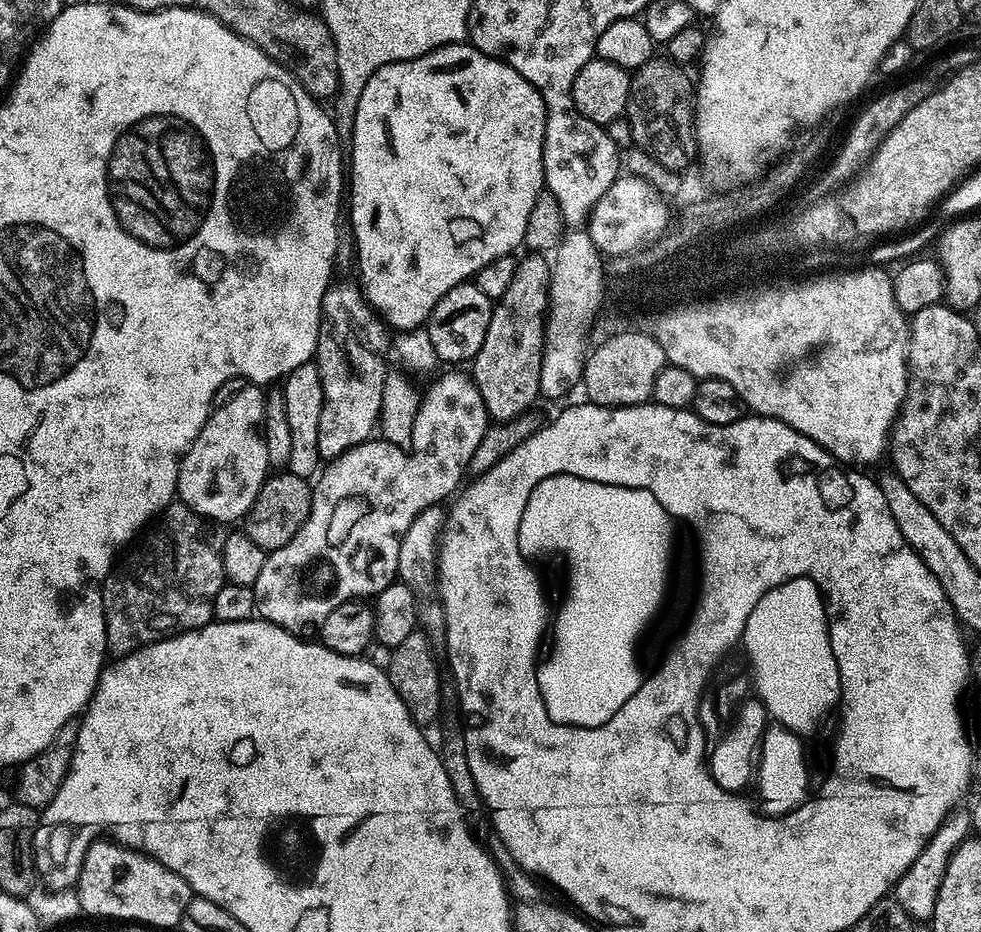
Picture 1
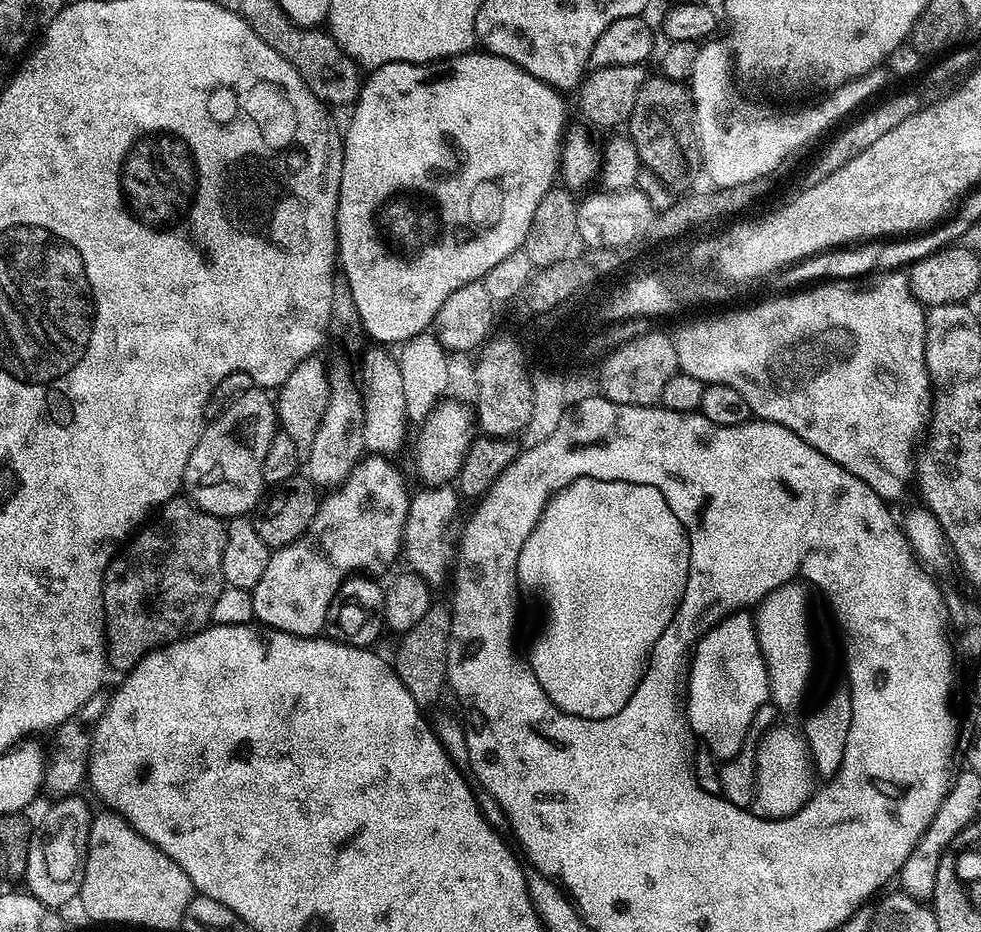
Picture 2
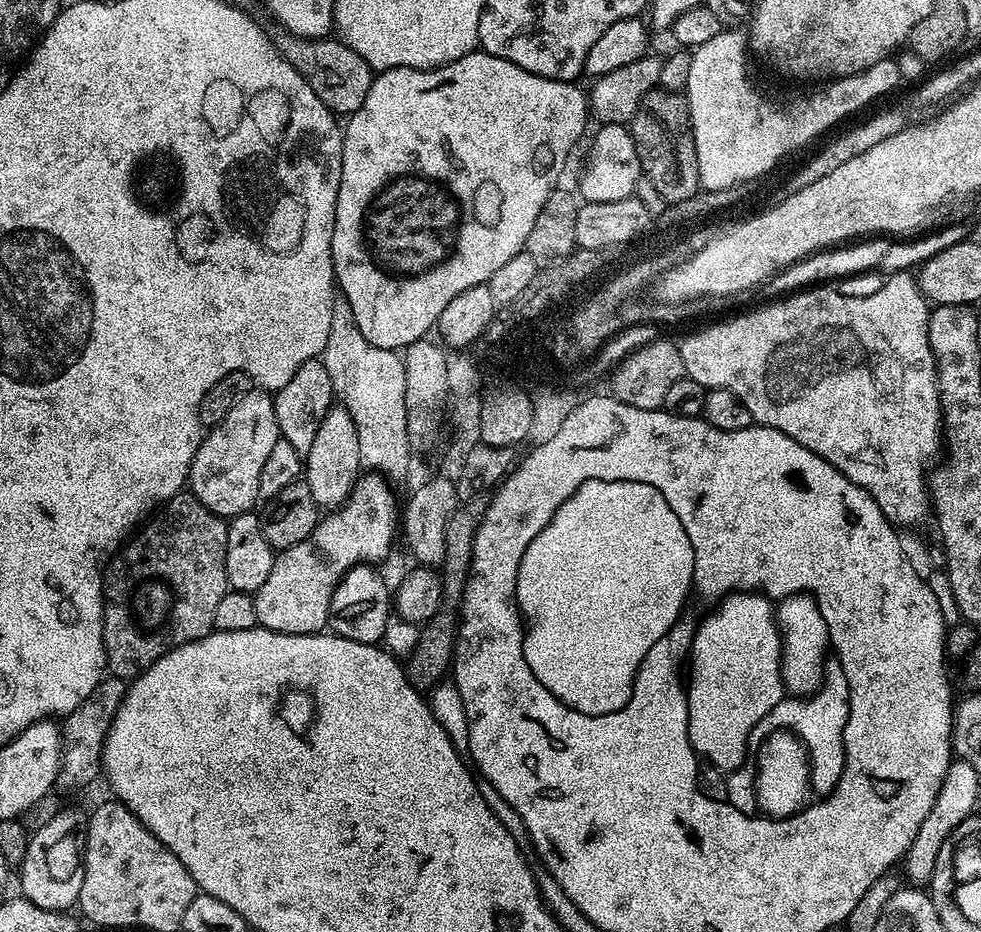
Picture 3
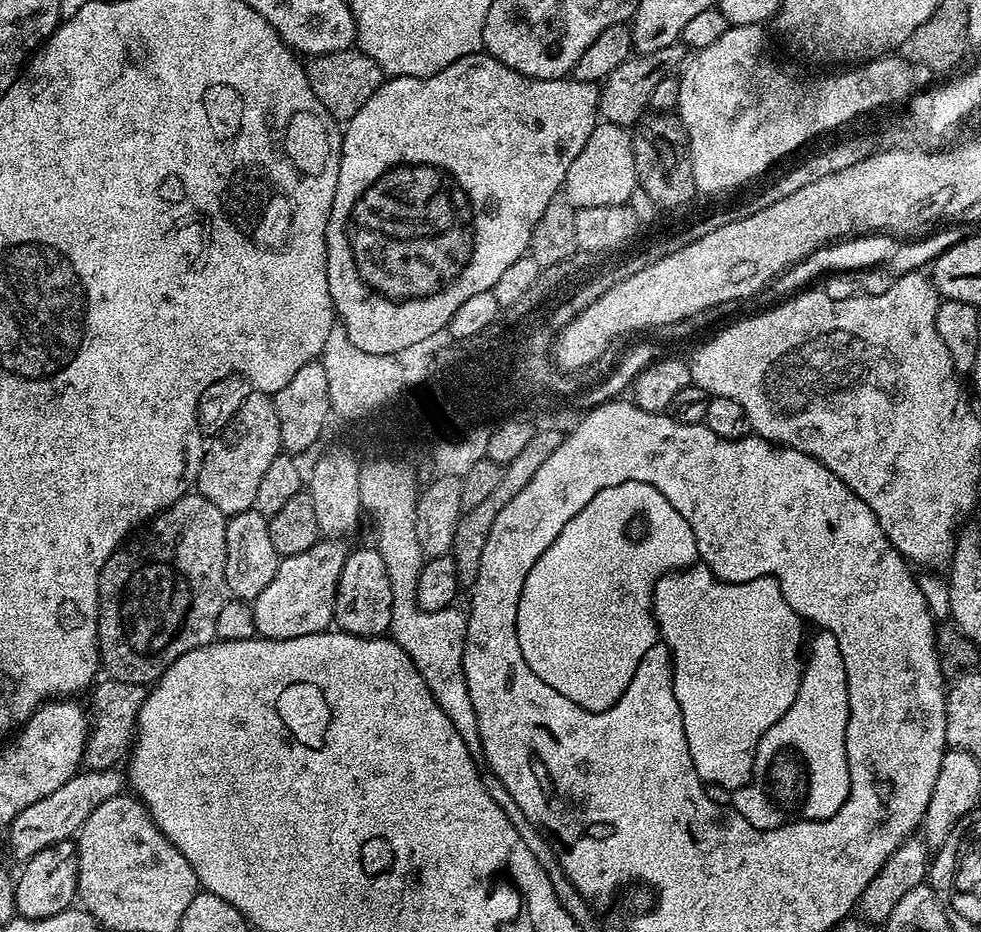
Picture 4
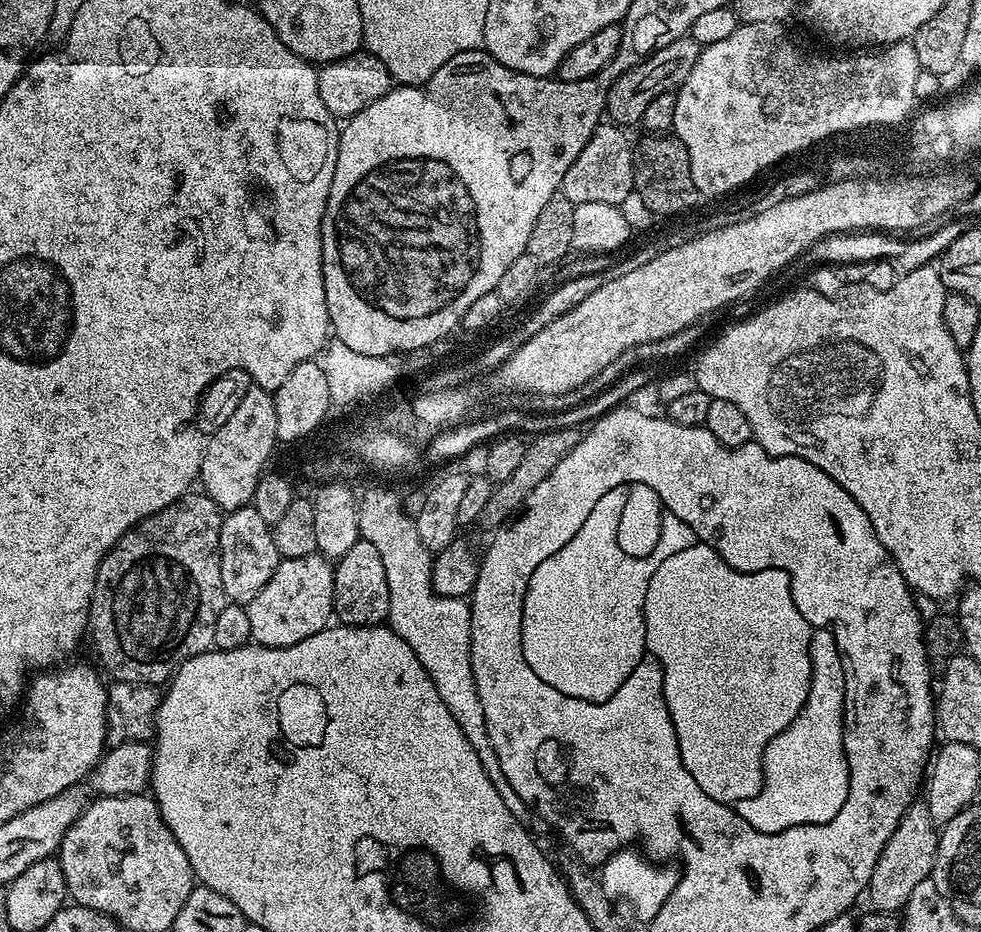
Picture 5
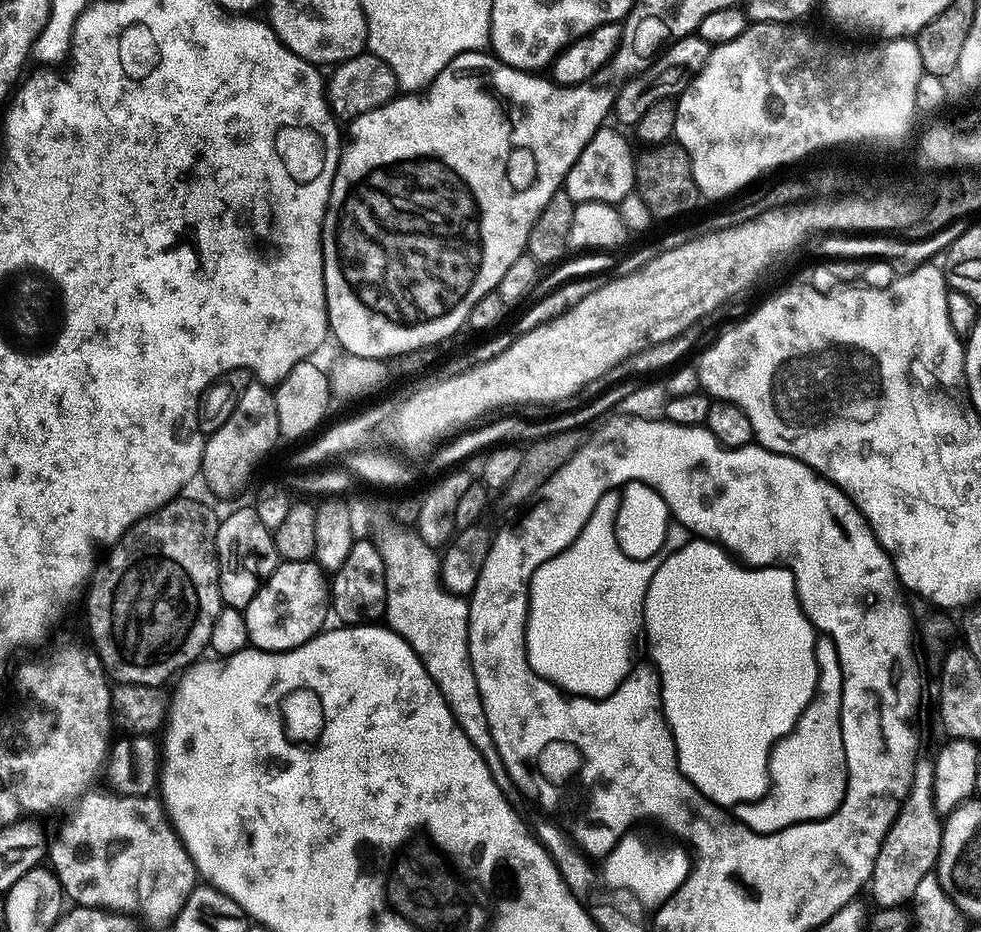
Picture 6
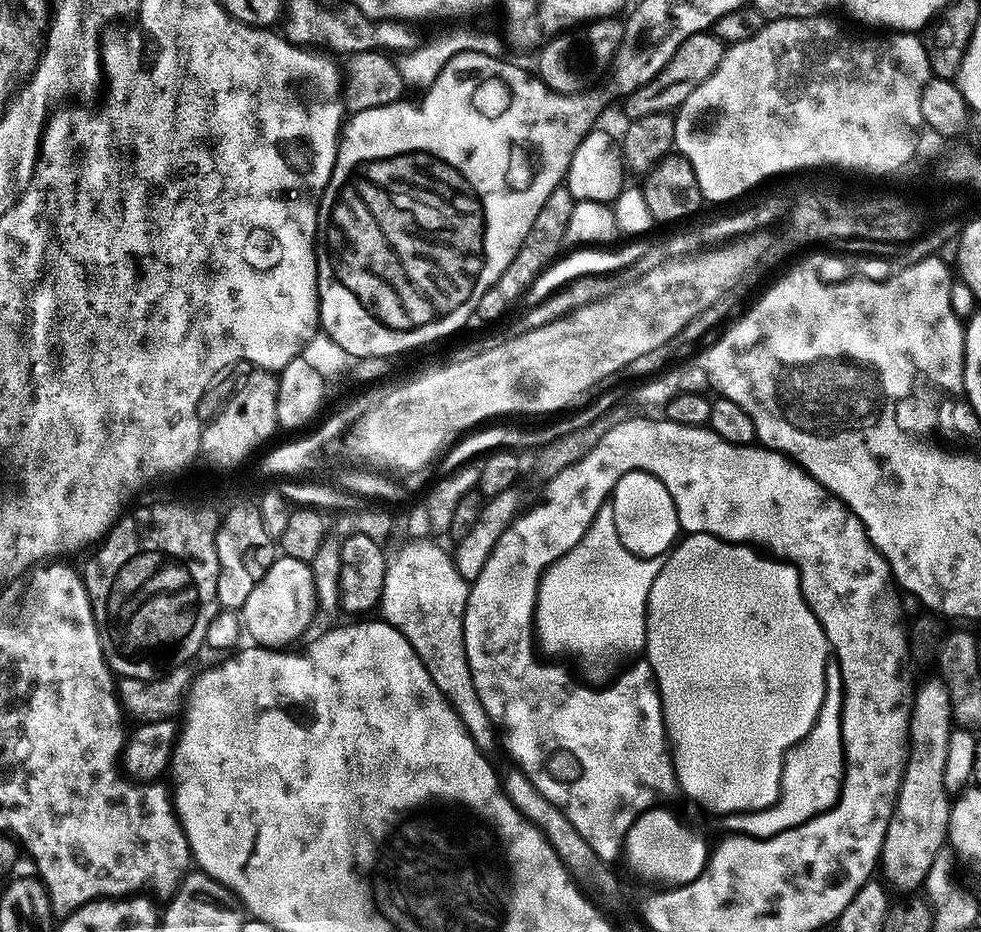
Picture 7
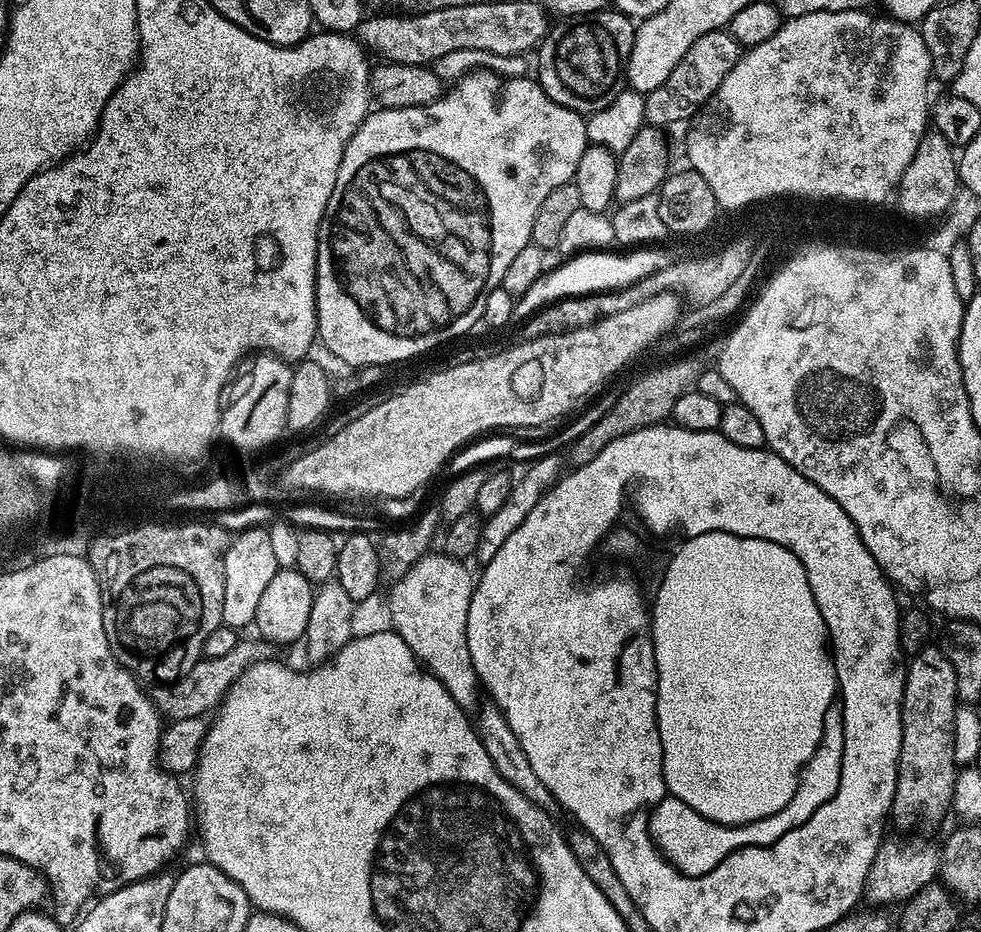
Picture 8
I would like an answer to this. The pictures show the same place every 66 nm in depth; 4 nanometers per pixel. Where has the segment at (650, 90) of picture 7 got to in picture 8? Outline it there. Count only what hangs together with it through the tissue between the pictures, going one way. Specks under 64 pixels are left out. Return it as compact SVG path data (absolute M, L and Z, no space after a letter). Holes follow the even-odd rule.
M727 30L702 34L702 38L698 38L698 42L690 46L690 50L686 50L682 62L678 62L678 66L674 66L674 70L668 72L668 77L653 92L645 95L645 121L652 126L680 123L683 125L691 121L704 107L704 103L715 94L718 86L722 86L726 74L734 70L741 55L740 44Z

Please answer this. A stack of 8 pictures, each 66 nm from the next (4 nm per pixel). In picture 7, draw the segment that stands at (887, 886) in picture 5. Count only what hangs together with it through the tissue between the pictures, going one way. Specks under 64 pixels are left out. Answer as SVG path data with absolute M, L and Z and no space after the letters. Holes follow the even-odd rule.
M933 678L920 689L915 689L910 700L908 714L908 758L904 761L904 773L900 779L900 789L896 795L896 805L892 811L890 822L886 826L884 845L880 851L879 867L901 888L901 893L908 894L919 889L924 879L930 874L930 866L934 866L934 858L945 851L948 838L948 810L950 793L946 790L944 775L946 774L946 750L950 746L950 734L954 731L952 707L948 686L943 680Z

